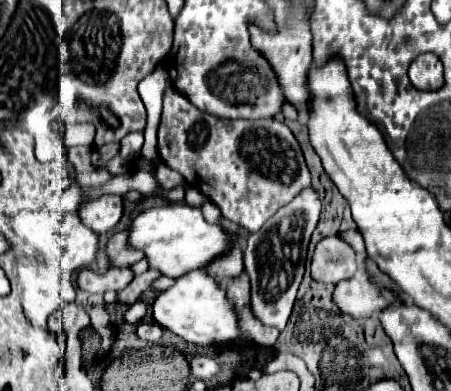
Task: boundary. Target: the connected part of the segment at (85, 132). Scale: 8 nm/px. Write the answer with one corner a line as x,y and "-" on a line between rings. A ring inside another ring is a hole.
91,122
73,124
71,130
67,132
67,146
77,146
77,144
91,146
93,136
95,136
95,126

